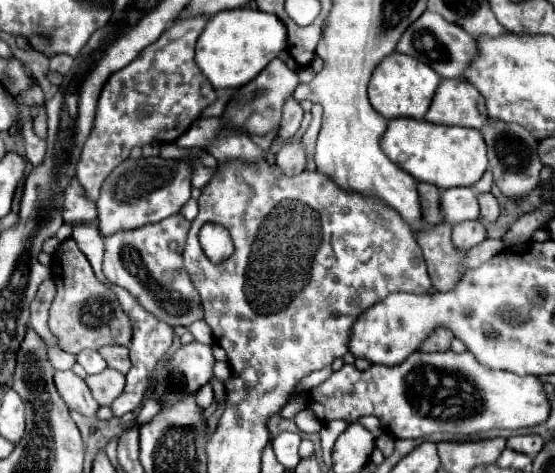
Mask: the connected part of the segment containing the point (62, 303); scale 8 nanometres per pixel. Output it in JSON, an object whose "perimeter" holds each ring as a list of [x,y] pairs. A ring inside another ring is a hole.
{"perimeter":[[[72,238],[60,242],[58,246],[52,264],[52,280],[56,282],[58,292],[50,306],[48,328],[58,338],[58,346],[70,354],[78,354],[80,350],[86,348],[100,350],[108,368],[126,374],[130,368],[126,346],[132,340],[132,324],[128,324],[128,316],[124,316],[124,310],[120,308],[120,302],[116,300],[112,288],[96,280],[94,270],[88,264],[88,258],[78,250]],[[108,344],[118,344],[118,346],[108,346]]]}

